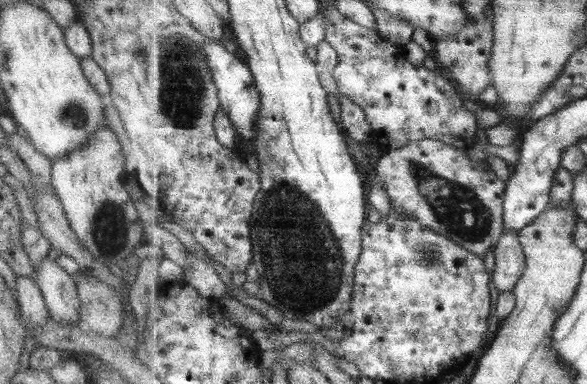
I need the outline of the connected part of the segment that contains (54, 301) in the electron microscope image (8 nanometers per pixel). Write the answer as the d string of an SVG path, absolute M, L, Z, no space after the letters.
M47 257L37 266L35 274L35 282L48 309L48 317L57 322L80 323L80 301L73 277L67 275L54 260L49 261Z

